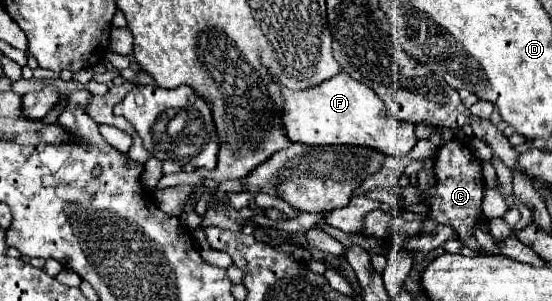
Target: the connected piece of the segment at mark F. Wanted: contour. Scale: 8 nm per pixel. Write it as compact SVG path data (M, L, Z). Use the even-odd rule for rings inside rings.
M339 72L337 76L305 90L281 90L283 96L283 130L291 142L309 146L317 144L353 144L371 146L389 156L405 156L417 142L415 124L395 120L383 100L363 82Z

